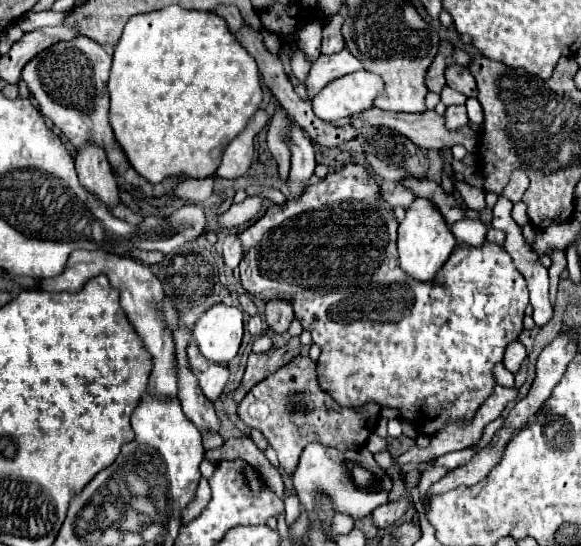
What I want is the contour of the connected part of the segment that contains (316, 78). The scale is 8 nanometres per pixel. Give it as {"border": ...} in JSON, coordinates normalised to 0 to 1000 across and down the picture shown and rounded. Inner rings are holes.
{"border":[[[590,88],[583,99],[570,99],[570,103],[549,103],[546,114],[535,121],[532,128],[532,143],[528,143],[528,165],[532,165],[532,179],[539,179],[552,161],[559,161],[570,147],[587,143],[594,136],[614,132],[621,128],[625,117],[597,92]]]}

